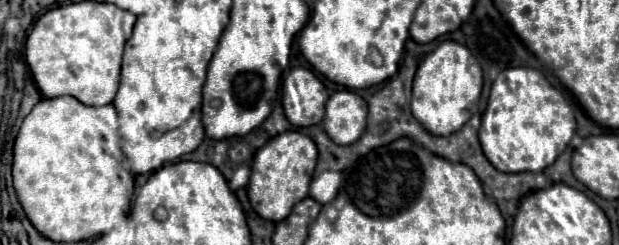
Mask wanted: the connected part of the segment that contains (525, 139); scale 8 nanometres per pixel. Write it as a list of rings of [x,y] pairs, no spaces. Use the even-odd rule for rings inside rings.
[[[514,67],[514,69],[504,69],[498,79],[492,83],[488,107],[482,115],[482,125],[480,125],[480,145],[488,161],[502,173],[520,173],[520,171],[532,171],[540,173],[548,165],[556,161],[556,157],[566,149],[568,141],[572,139],[576,131],[576,121],[574,113],[564,99],[564,95],[554,89],[546,77],[532,69],[532,67]]]

